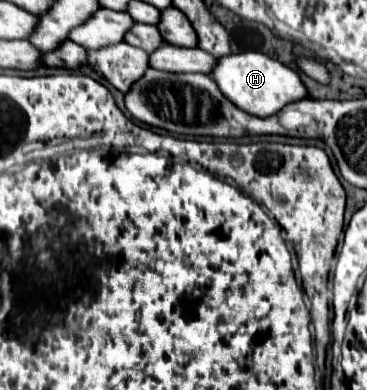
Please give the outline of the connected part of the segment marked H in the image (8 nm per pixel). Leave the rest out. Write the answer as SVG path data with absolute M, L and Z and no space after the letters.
M249 50L249 52L219 56L209 76L213 78L213 82L229 102L233 102L237 108L245 110L247 114L255 114L255 116L271 116L279 112L283 104L307 96L307 90L299 74L289 66L265 56L263 52Z

